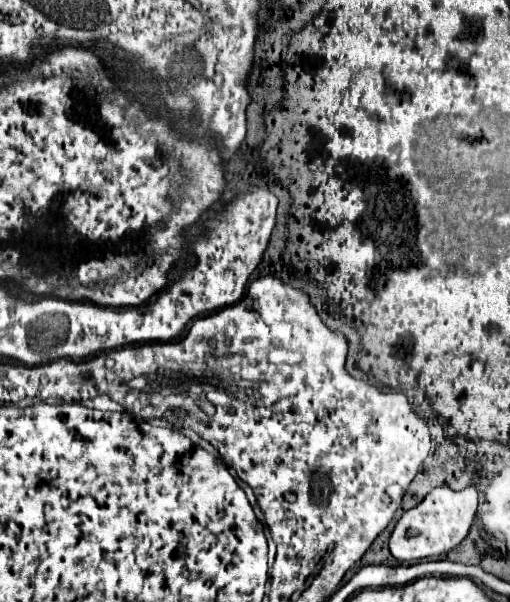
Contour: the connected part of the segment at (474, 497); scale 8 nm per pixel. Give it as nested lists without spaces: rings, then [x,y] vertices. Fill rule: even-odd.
[[[436,487],[426,495],[422,503],[406,511],[396,523],[390,535],[390,551],[398,561],[418,561],[428,557],[438,557],[452,551],[466,535],[472,525],[478,507],[478,491],[466,487],[462,491],[452,491],[448,487]]]

